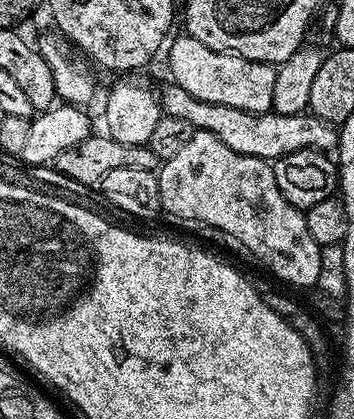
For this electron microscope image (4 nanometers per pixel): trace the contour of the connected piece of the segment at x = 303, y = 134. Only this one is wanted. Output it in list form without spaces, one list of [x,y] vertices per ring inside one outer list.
[[[174,82],[169,83],[169,88],[164,93],[162,91],[159,93],[158,99],[167,115],[190,122],[190,126],[194,130],[214,134],[214,138],[226,142],[226,146],[230,146],[230,150],[238,150],[238,154],[262,158],[269,162],[275,162],[281,156],[294,154],[294,150],[303,148],[314,148],[317,152],[328,154],[338,144],[337,129],[311,114],[287,116],[271,110],[247,112],[238,110],[234,106],[202,102],[202,98],[194,98],[194,94],[186,94],[186,90],[182,90],[182,86],[178,86]]]

